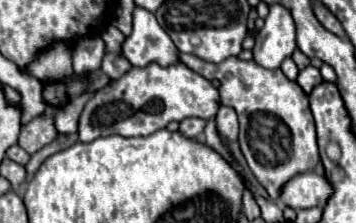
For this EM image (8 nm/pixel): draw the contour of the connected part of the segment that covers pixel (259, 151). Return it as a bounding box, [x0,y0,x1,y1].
[181,53,319,201]

